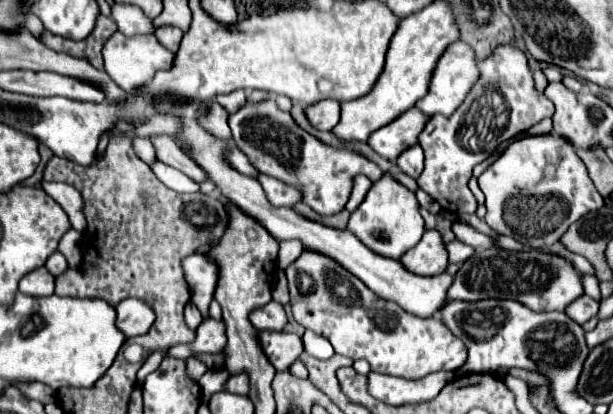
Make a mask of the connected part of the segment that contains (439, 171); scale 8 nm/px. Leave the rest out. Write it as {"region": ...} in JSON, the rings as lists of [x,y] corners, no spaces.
{"region":[[[513,45],[497,47],[489,59],[479,63],[479,71],[481,79],[475,83],[465,103],[451,117],[433,115],[419,137],[419,145],[425,153],[425,169],[419,187],[445,211],[457,215],[477,211],[477,201],[467,187],[473,167],[485,161],[501,143],[553,115],[553,103],[535,89],[525,53],[517,51]]]}

